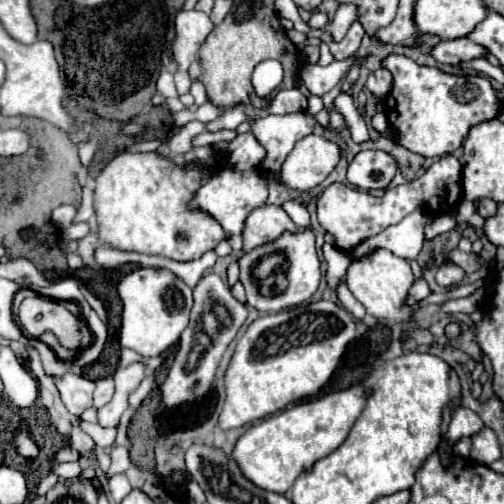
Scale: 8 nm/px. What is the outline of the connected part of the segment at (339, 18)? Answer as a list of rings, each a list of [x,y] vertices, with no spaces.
[[[342,3],[342,5],[336,9],[334,21],[328,25],[328,31],[332,33],[334,41],[344,39],[348,27],[350,27],[356,19],[358,19],[358,7],[354,7],[352,3]]]

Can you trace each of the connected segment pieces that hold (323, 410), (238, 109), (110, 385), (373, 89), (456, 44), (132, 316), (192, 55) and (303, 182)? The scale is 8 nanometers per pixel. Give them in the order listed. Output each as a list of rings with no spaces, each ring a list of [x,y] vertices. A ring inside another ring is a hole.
[[[354,385],[350,389],[302,401],[290,409],[274,413],[246,429],[234,445],[232,459],[238,463],[242,475],[246,475],[246,479],[250,479],[256,487],[286,493],[302,471],[310,469],[318,459],[330,455],[344,443],[348,431],[364,409],[364,397],[366,389],[362,385]]]
[[[236,105],[228,109],[226,113],[222,113],[218,119],[206,123],[206,131],[216,133],[222,129],[236,129],[244,119],[246,119],[246,105]]]
[[[98,379],[96,381],[96,391],[94,391],[94,407],[104,407],[114,395],[114,379]]]
[[[378,69],[378,71],[370,73],[366,79],[366,89],[370,93],[374,93],[376,97],[386,95],[390,91],[390,87],[392,87],[392,75],[386,69]]]
[[[466,37],[452,39],[452,41],[440,41],[432,49],[432,57],[438,63],[448,63],[448,65],[454,65],[458,61],[470,61],[476,57],[484,57],[484,53],[486,53],[486,49],[482,45],[476,45]]]
[[[140,267],[120,281],[117,291],[124,303],[122,331],[120,331],[122,347],[134,349],[144,357],[152,357],[152,355],[160,355],[180,339],[180,333],[188,325],[188,315],[192,309],[192,289],[184,285],[178,277],[174,277],[170,271]],[[168,289],[180,293],[172,299],[172,313],[166,309],[166,301],[164,301],[164,293]]]
[[[180,11],[176,17],[176,39],[172,43],[174,61],[178,65],[174,73],[176,91],[178,95],[184,95],[190,91],[190,77],[188,67],[196,59],[200,45],[206,41],[210,31],[214,29],[214,23],[210,17],[202,11]]]
[[[308,135],[298,141],[294,151],[280,167],[280,181],[290,189],[312,189],[320,185],[340,159],[340,147],[326,137]]]

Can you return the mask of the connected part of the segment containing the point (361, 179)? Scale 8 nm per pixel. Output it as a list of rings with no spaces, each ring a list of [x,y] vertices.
[[[360,151],[348,165],[346,179],[358,189],[386,189],[396,175],[396,161],[386,151]]]

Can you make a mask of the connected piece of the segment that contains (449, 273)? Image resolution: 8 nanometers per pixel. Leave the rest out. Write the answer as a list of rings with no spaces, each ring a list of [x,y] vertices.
[[[452,263],[440,265],[438,271],[436,271],[436,275],[434,275],[436,283],[442,285],[442,287],[446,287],[446,289],[452,287],[452,285],[458,285],[462,281],[462,277],[464,277],[464,271],[460,267],[452,265]]]

